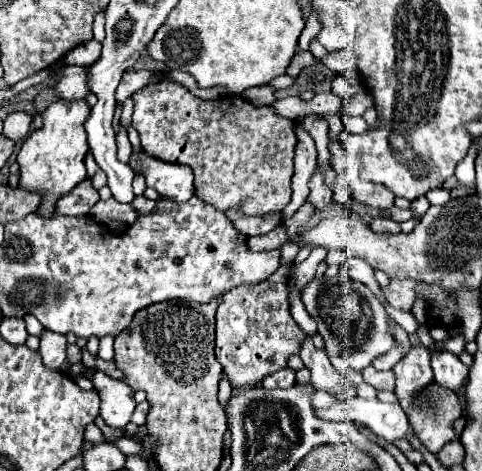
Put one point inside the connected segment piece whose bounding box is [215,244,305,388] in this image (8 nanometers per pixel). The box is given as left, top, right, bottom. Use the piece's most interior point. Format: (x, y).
(256, 335)

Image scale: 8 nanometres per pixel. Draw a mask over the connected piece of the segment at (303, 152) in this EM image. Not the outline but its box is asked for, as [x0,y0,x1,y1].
[283,122,317,218]

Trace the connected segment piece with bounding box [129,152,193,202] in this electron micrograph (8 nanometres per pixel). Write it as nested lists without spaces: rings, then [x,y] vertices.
[[[141,152],[139,158],[131,158],[129,166],[133,170],[143,168],[147,186],[155,188],[163,198],[185,202],[193,196],[193,172],[189,166],[157,162],[157,158],[149,158],[145,152]]]

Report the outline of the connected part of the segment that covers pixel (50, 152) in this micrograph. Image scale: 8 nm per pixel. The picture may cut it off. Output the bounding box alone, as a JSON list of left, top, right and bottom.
[17,102,89,218]

